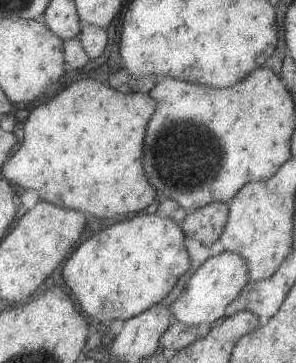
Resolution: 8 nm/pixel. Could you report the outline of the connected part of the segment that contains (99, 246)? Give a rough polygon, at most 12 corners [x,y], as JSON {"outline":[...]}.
{"outline":[[161,211],[105,227],[64,262],[85,314],[124,323],[192,260]]}

